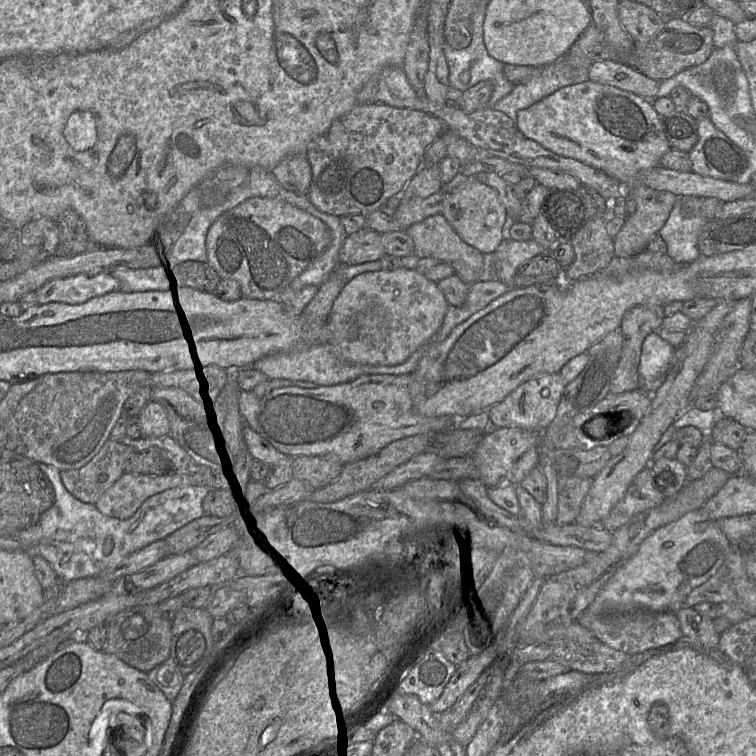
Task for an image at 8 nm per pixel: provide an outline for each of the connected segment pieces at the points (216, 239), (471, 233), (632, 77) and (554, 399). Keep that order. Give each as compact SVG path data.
M253 197L241 203L237 207L225 212L212 224L206 238L206 249L208 256L207 262L222 278L229 278L237 281L242 288L244 298L257 300L278 300L282 291L290 286L294 279L296 279L306 268L308 268L322 256L322 254L328 248L330 242L331 230L329 227L320 219L316 218L305 210L286 202L279 197Z
M470 177L452 191L442 192L442 214L459 236L483 254L495 253L503 241L503 227L507 217L506 207L499 199L498 192L476 177Z
M611 60L593 63L589 69L589 80L631 92L647 100L657 97L659 84L634 68Z
M560 372L544 374L528 380L503 401L488 409L491 427L519 427L544 431L556 416L565 387L566 383Z

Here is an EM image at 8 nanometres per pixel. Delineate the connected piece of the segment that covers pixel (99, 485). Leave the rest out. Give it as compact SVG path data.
M108 439L86 465L60 471L62 482L75 498L95 505L100 496L125 473L124 463L133 451L128 444Z

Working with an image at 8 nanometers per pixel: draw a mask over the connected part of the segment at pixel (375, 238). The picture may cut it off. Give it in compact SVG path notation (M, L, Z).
M371 228L348 235L339 253L340 265L356 265L380 260L386 255L380 233Z

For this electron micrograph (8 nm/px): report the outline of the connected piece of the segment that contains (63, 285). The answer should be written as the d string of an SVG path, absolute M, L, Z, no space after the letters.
M108 273L96 275L78 274L65 278L56 278L46 282L37 293L37 304L59 302L81 304L91 298L117 291L118 281Z

